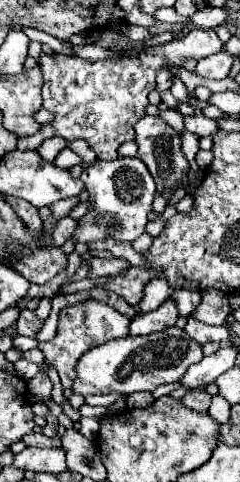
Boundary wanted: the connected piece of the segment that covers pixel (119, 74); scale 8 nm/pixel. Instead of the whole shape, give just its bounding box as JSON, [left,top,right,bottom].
[17,29,223,161]

